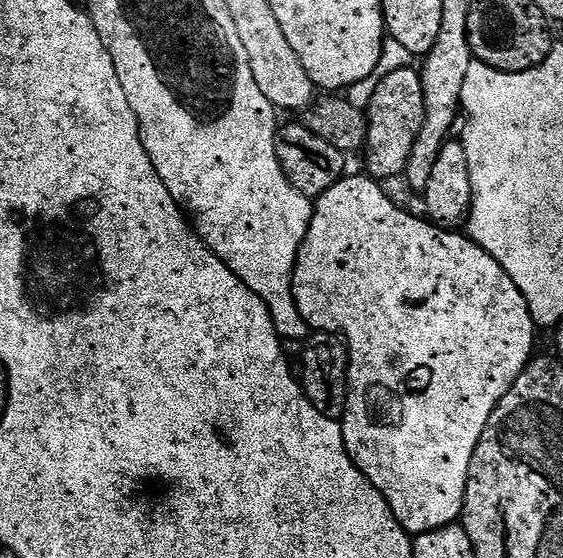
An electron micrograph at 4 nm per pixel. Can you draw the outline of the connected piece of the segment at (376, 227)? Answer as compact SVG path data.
M344 176L314 202L314 215L306 238L302 241L298 263L294 265L294 299L296 308L300 308L300 316L304 316L311 331L340 334L345 338L346 347L350 349L350 391L346 413L340 421L346 451L350 453L350 459L358 465L360 472L364 472L364 476L368 476L371 484L382 493L384 500L388 500L396 520L405 528L406 533L417 536L436 528L453 526L461 519L476 444L480 444L480 436L484 436L484 428L492 412L535 353L536 323L512 276L508 276L508 272L504 272L504 268L496 264L492 255L484 252L484 248L480 248L465 233L454 234L458 232L401 210L378 187L381 185L369 176L350 177Z

